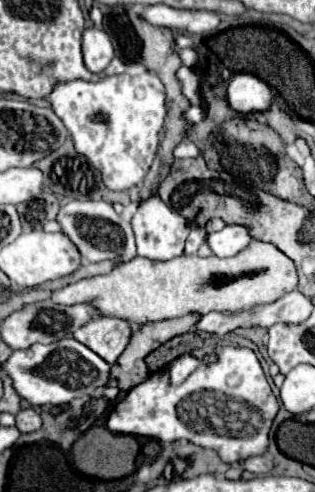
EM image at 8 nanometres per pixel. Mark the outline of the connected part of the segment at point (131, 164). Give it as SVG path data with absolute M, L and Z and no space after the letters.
M143 72L139 76L121 74L105 78L101 82L85 82L85 80L61 82L47 96L47 100L51 102L53 112L67 126L77 152L81 152L81 156L85 156L101 172L105 186L109 190L129 190L143 182L157 156L159 134L165 120L165 86L161 84L157 74L153 72Z

